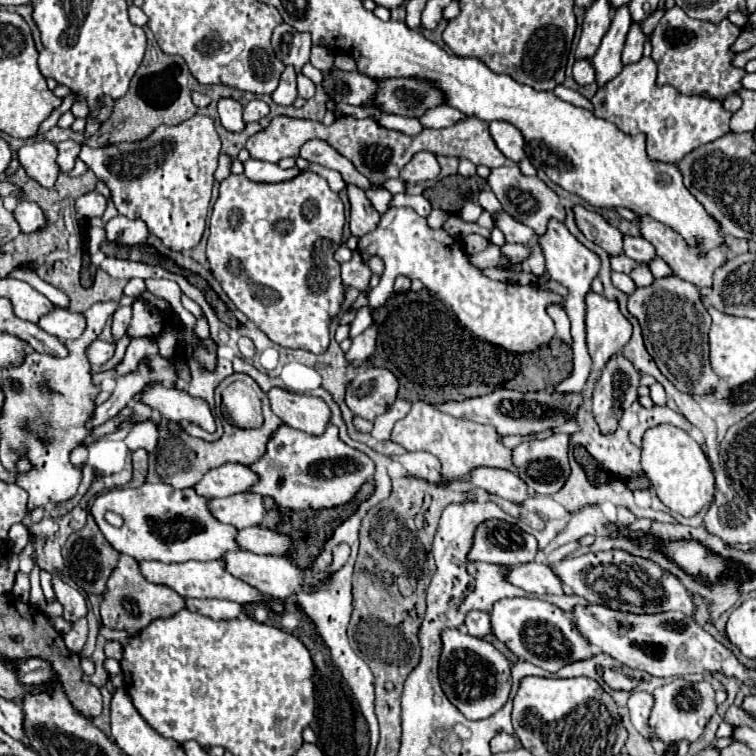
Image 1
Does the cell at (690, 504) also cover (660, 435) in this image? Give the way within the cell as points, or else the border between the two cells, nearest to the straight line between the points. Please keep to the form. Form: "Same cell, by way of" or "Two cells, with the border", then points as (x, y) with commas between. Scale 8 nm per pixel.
Same cell, by way of (684, 469)

